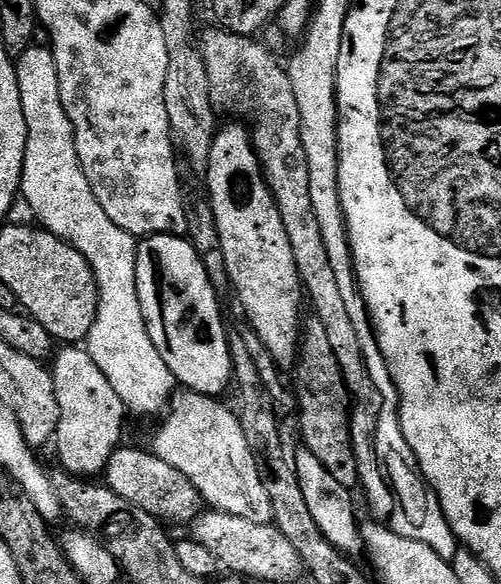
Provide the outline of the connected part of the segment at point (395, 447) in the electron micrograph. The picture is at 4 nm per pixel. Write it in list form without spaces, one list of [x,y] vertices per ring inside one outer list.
[[[367,327],[362,328],[360,334],[365,367],[371,377],[374,391],[381,402],[379,423],[375,427],[375,451],[377,452],[377,462],[383,467],[385,478],[389,481],[389,487],[395,497],[395,509],[389,517],[388,524],[399,535],[403,535],[403,539],[415,539],[415,543],[427,543],[427,547],[431,547],[431,551],[435,551],[435,555],[439,555],[447,562],[452,562],[459,548],[458,539],[447,523],[447,515],[443,515],[443,507],[439,503],[439,499],[421,476],[417,460],[411,451],[411,443],[407,443],[407,438],[403,435],[399,412],[401,400],[389,374],[389,368],[377,347],[375,335]]]

